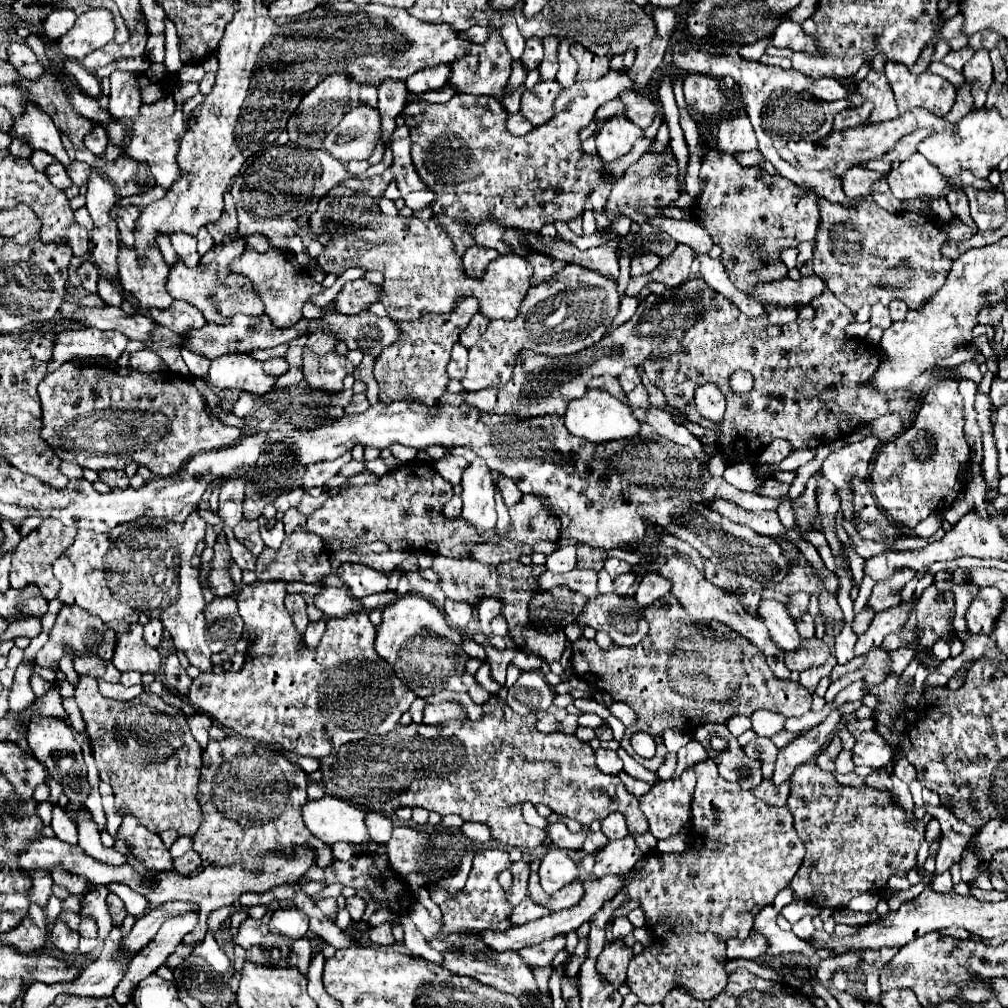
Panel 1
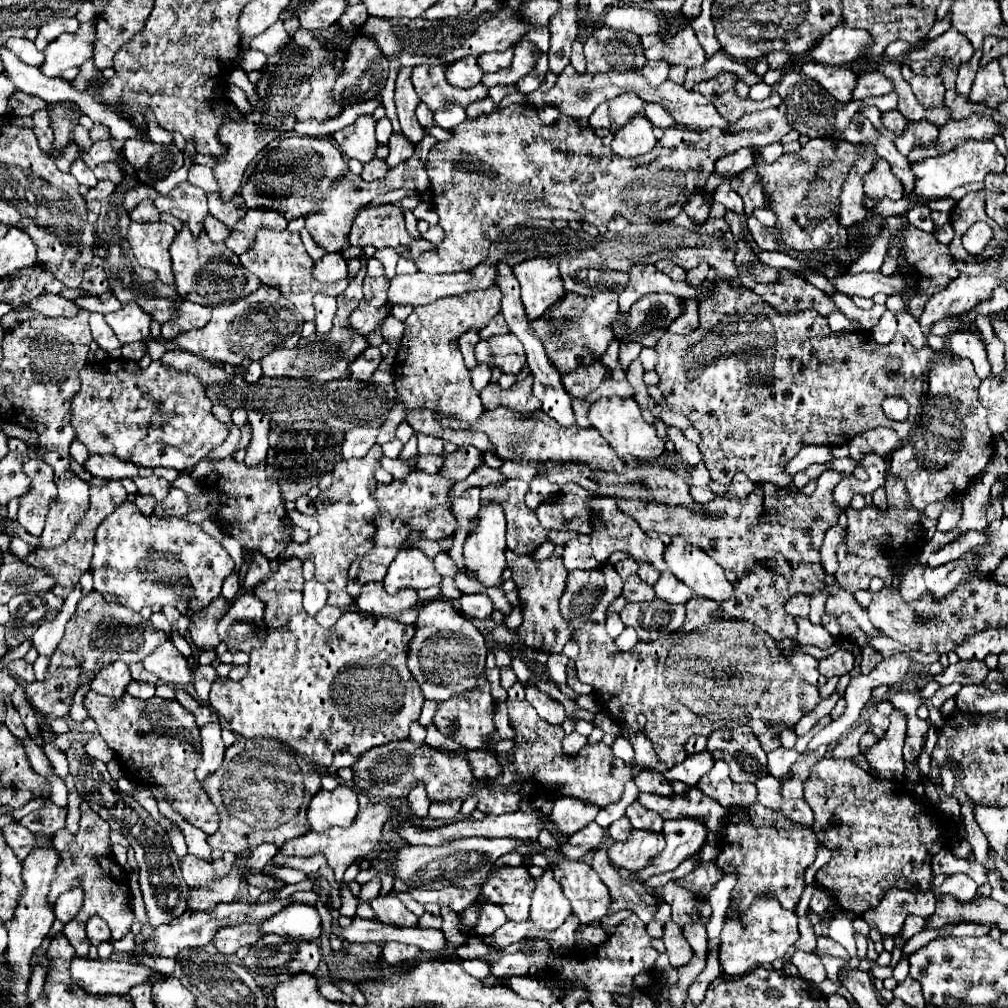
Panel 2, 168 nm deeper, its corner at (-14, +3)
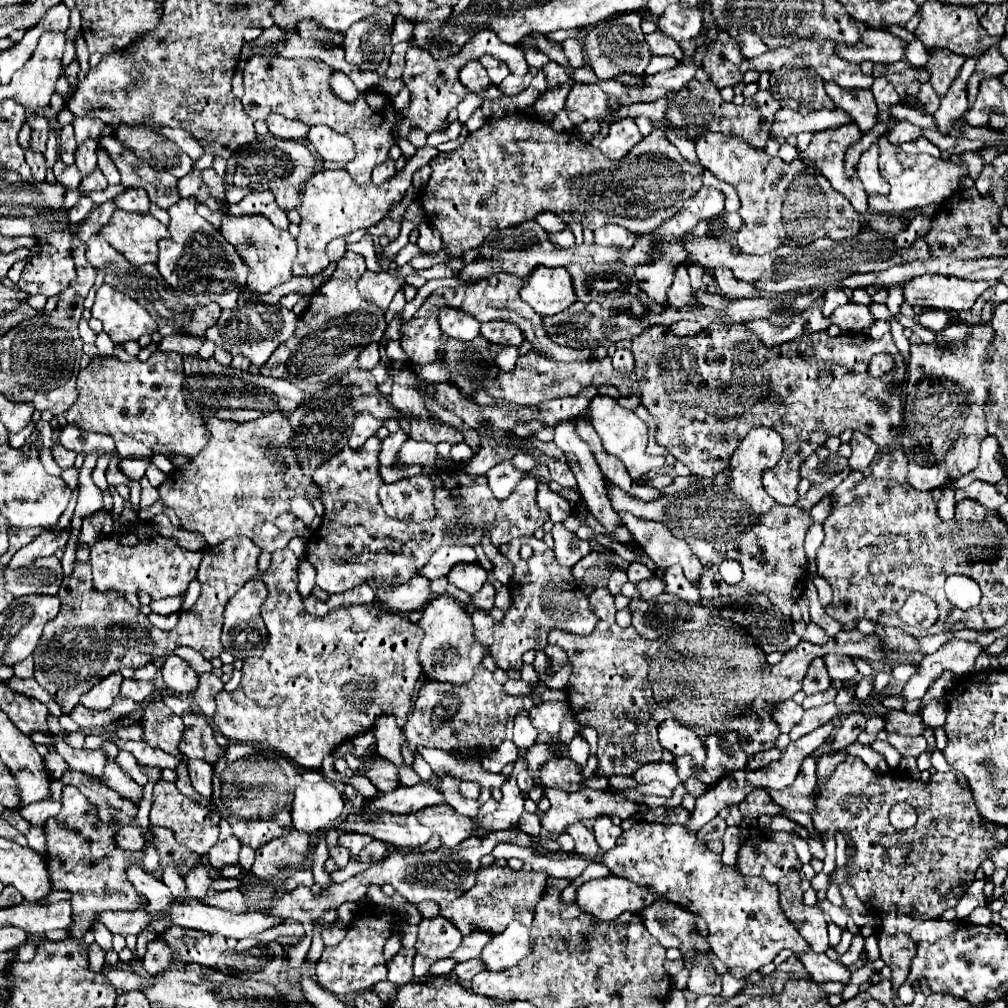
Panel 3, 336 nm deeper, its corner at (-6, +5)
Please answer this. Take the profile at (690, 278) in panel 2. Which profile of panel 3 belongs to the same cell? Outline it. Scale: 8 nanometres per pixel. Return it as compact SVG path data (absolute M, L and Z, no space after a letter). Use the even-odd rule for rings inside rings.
M689 261L686 263L690 280L692 280L692 287L697 291L702 286L702 278L705 273L704 267L698 262Z

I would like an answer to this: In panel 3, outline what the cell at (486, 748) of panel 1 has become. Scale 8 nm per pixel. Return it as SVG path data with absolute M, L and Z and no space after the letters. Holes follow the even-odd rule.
M570 758L548 760L540 768L540 776L542 776L542 784L550 786L550 788L560 788L566 792L576 792L576 790L584 788L580 784L584 780L584 776L580 776L580 768Z

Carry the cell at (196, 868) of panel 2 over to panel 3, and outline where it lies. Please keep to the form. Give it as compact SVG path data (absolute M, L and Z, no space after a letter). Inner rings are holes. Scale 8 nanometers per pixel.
M238 890L216 892L214 896L202 898L202 902L204 902L204 904L210 904L210 906L214 906L214 908L222 908L222 910L232 912L232 914L246 914L246 912L250 912L248 900L246 900L244 894L238 892Z

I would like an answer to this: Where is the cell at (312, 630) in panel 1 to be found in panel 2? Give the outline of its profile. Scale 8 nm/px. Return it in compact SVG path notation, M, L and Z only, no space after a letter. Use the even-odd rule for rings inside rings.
M326 606L324 610L322 610L322 614L320 616L316 616L316 620L324 626L324 628L330 628L332 624L336 624L336 620L340 618L340 610L336 610L336 608L330 608L330 606Z

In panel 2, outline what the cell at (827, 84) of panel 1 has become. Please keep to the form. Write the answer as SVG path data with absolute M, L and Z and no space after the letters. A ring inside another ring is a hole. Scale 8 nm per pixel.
M862 72L856 76L856 88L852 92L852 100L864 100L868 96L882 96L892 92L894 86L880 72Z

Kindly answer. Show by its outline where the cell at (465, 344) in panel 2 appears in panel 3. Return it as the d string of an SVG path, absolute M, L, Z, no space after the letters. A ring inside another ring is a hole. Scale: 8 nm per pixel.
M442 308L442 312L438 316L440 316L438 318L440 320L440 330L444 332L444 336L470 342L480 334L480 322L476 322L474 316L464 314L464 310Z

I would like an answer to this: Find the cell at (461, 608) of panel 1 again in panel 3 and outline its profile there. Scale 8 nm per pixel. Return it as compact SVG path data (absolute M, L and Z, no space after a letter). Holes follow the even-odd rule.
M486 582L486 584L482 586L482 590L480 590L472 600L474 600L474 606L476 606L476 608L488 612L488 610L494 606L494 596L496 596L494 586L492 586L490 582Z

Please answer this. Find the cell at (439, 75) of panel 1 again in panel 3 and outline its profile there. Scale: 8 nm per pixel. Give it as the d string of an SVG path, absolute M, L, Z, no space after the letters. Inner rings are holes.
M478 60L468 62L462 70L460 70L460 82L470 90L470 92L484 92L492 86L492 82L488 80L486 70L482 68L482 64Z

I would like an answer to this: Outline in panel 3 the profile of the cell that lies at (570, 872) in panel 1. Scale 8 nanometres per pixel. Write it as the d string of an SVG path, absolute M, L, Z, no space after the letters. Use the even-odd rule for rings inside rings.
M618 876L590 880L576 892L576 904L600 920L616 920L622 912L640 912L658 898L660 894Z

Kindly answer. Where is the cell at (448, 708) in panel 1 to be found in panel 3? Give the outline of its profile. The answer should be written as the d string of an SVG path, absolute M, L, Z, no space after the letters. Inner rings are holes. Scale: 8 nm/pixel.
M482 666L476 668L476 676L468 684L444 684L432 678L422 680L420 690L414 698L414 708L404 724L406 740L412 746L426 746L426 748L440 748L446 752L464 750L464 757L469 750L478 748L485 752L496 749L510 734L512 740L512 726L522 710L524 702L516 696L504 692L502 684L492 678L490 670Z

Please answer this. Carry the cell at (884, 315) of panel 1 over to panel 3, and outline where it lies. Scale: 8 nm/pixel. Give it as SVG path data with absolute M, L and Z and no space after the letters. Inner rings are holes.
M950 324L938 332L932 344L912 344L910 348L910 368L906 378L906 398L904 398L904 436L902 446L908 454L908 482L916 490L934 490L956 482L960 476L972 472L978 464L978 450L982 440L988 436L984 420L984 394L988 392L988 378L980 364L988 356L988 346L992 344L992 324Z

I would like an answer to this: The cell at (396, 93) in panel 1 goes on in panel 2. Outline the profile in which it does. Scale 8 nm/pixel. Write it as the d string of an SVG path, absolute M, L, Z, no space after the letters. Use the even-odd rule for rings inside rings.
M394 132L390 136L388 148L390 148L390 156L388 156L386 162L388 162L390 168L404 162L404 160L408 160L414 154L414 144L410 142L410 138L404 132Z

